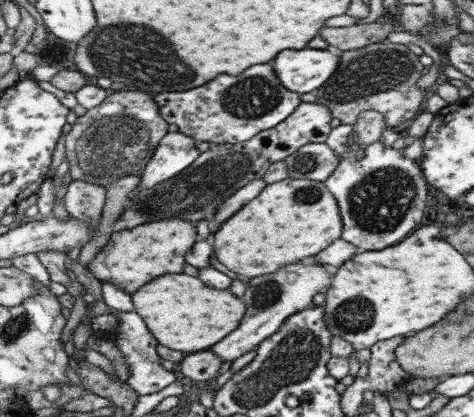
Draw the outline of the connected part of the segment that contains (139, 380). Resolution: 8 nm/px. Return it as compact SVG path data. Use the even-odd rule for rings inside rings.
M109 308L107 314L117 315L119 321L118 330L108 336L115 340L119 352L122 354L124 361L127 362L128 378L125 382L130 385L130 388L133 388L139 395L143 395L158 392L158 390L166 388L168 384L172 384L176 376L172 371L164 370L159 364L160 358L155 352L157 342L146 330L144 322L133 311L118 312Z

